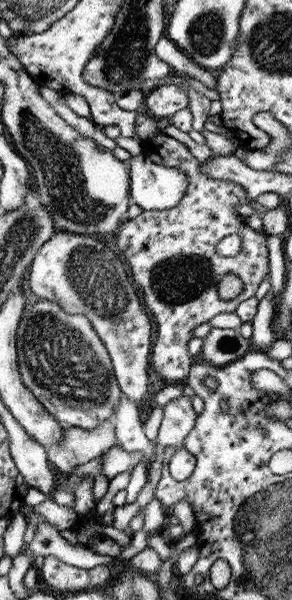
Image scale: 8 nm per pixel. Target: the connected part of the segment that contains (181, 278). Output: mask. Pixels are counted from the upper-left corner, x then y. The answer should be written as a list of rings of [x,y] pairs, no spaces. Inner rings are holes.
[[[159,132],[153,138],[141,142],[142,155],[153,164],[167,168],[177,168],[185,174],[187,187],[181,195],[179,203],[163,210],[141,211],[136,218],[127,219],[121,223],[116,235],[115,244],[125,257],[133,282],[143,294],[143,304],[153,314],[157,329],[155,343],[151,346],[152,370],[161,376],[166,383],[182,382],[187,376],[191,359],[187,355],[187,342],[192,338],[191,331],[195,326],[207,322],[212,316],[222,312],[233,313],[239,302],[254,296],[255,290],[264,274],[268,272],[268,248],[265,246],[264,234],[253,231],[245,226],[242,218],[233,207],[237,203],[245,203],[247,192],[239,184],[226,180],[209,179],[199,169],[199,163],[189,153],[189,149],[181,142]],[[228,234],[239,234],[243,238],[242,250],[236,256],[218,256],[215,252],[215,243]],[[234,274],[241,279],[241,292],[233,300],[219,300],[217,296],[217,281],[221,275]]]

